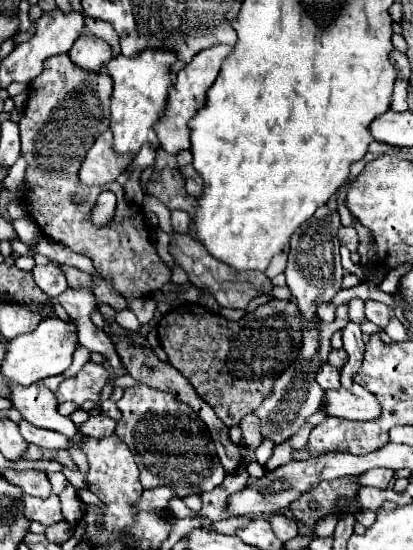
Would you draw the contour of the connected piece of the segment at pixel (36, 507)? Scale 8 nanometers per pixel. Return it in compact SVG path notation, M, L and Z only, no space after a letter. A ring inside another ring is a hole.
M54 493L48 499L24 495L24 505L26 505L24 513L32 521L38 521L42 525L52 525L52 523L64 521L64 515L60 511L60 499Z

